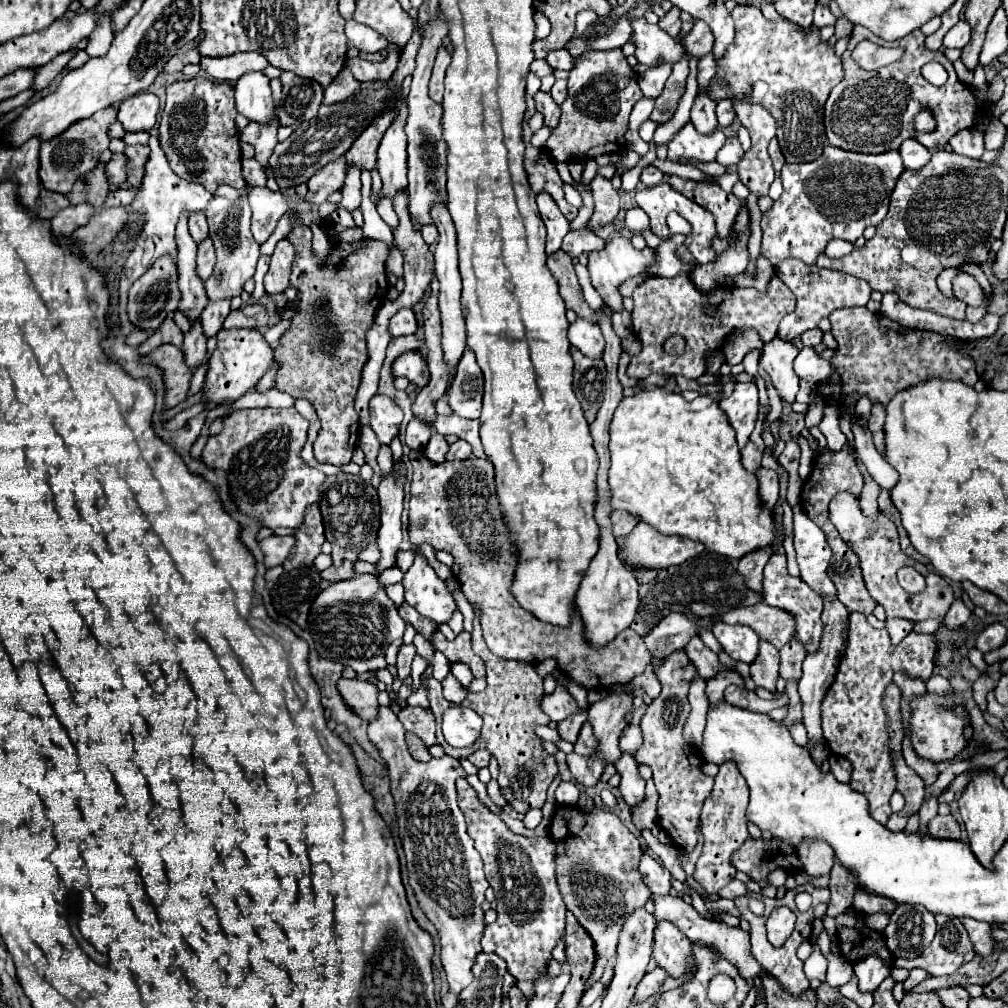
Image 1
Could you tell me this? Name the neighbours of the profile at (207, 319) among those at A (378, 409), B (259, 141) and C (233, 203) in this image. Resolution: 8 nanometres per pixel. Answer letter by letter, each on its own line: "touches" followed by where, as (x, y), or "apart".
A: apart
B: apart
C: touches (219, 299)

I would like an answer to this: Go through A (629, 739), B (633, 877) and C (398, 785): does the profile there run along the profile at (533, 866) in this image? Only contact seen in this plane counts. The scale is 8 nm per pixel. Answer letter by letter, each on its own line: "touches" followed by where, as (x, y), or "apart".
A: apart
B: touches (555, 872)
C: touches (467, 830)

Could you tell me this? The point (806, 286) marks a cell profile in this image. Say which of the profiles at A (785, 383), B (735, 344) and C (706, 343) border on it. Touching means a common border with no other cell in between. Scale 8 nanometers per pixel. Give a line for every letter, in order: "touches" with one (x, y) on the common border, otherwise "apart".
A: touches (783, 339)
B: apart
C: touches (794, 298)

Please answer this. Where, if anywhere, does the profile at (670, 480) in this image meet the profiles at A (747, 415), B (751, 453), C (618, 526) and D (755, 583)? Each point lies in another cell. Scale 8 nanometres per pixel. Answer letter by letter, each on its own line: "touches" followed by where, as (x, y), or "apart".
A: touches (729, 423)
B: touches (743, 464)
C: touches (629, 513)
D: touches (756, 550)

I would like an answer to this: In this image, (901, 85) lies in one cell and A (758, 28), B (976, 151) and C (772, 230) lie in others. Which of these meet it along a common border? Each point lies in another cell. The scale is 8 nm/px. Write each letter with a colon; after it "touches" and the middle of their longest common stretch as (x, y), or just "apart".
A: touches (828, 97)
B: touches (957, 132)
C: touches (859, 152)

